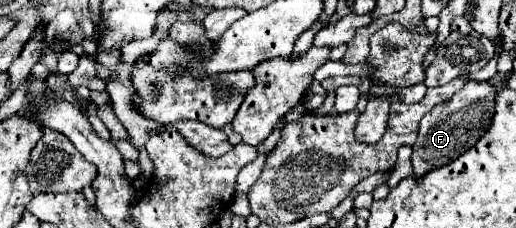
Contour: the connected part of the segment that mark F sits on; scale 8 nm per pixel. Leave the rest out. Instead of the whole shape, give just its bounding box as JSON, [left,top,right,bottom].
[412,81,498,179]

